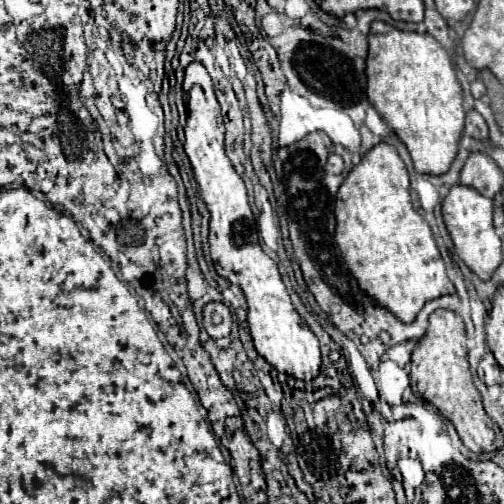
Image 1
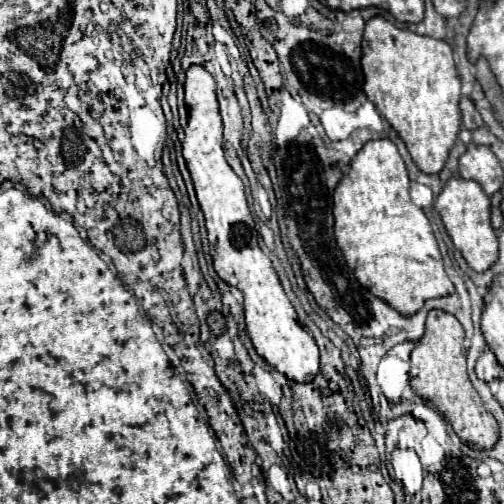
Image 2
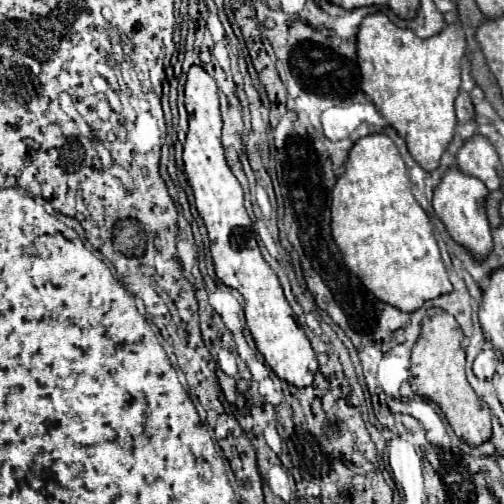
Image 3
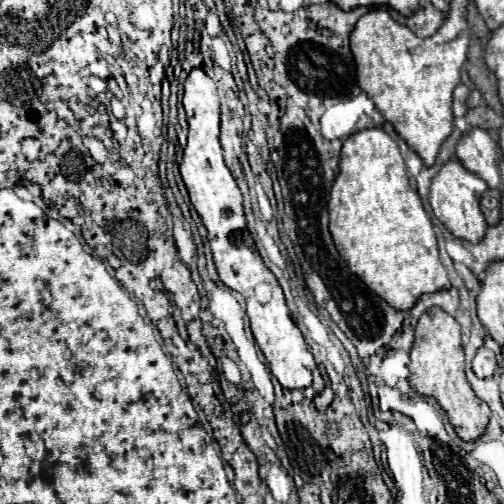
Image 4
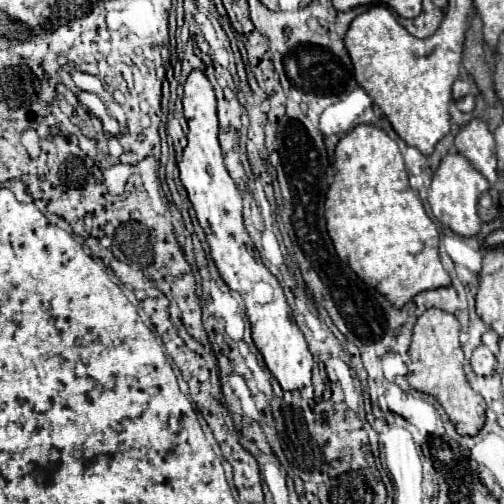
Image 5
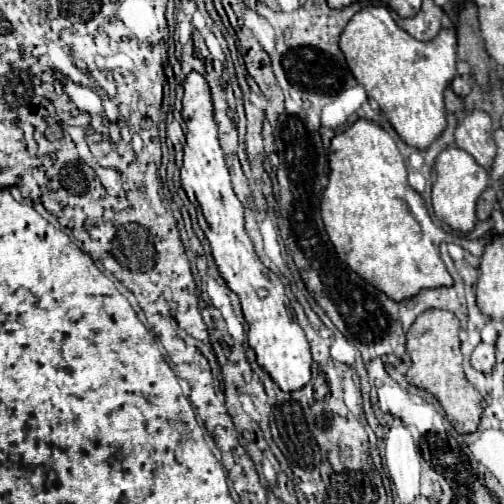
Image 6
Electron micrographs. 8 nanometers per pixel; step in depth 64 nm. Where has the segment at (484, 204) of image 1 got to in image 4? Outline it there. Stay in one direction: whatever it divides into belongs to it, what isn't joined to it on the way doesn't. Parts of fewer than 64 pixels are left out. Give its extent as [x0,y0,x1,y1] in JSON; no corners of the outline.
[430,160,488,244]

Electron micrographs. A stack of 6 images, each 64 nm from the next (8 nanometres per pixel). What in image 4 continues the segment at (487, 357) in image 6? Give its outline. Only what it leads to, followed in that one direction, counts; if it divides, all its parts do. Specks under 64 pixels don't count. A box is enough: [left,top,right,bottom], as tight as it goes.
[472,346,498,378]

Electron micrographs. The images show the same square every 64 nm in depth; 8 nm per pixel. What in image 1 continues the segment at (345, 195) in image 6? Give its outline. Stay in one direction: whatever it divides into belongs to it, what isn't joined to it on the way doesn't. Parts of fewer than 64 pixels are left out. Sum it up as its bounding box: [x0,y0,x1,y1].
[336,144,456,322]

